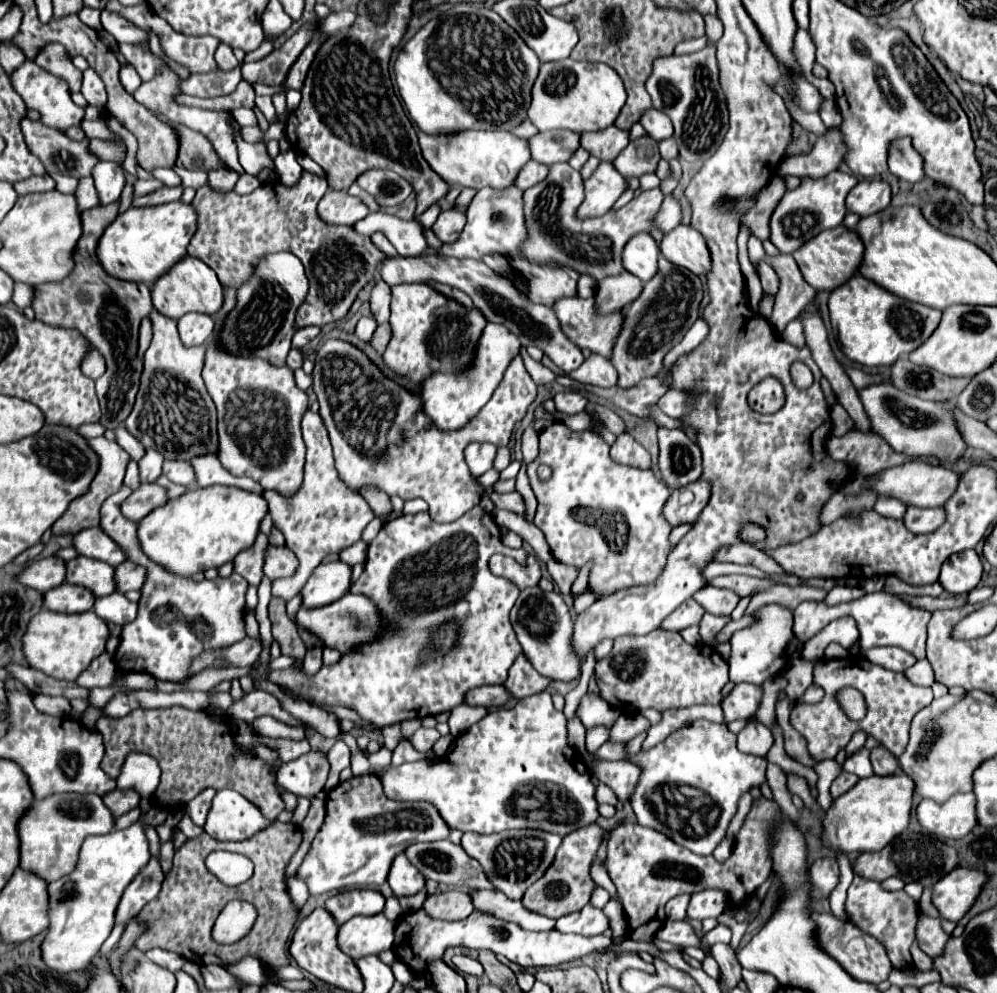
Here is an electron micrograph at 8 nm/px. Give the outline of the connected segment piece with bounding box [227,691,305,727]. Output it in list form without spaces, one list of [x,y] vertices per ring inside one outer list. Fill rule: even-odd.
[[[251,691],[249,695],[245,695],[241,701],[235,701],[229,711],[227,711],[233,719],[241,719],[241,721],[247,721],[251,723],[253,719],[257,717],[263,717],[263,715],[271,715],[275,717],[277,721],[285,723],[285,725],[291,725],[291,727],[305,727],[305,723],[297,717],[293,717],[289,711],[285,711],[281,707],[281,701],[267,693],[267,691]]]

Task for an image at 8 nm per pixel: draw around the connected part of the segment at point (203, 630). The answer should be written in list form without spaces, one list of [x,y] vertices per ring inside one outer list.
[[[123,485],[119,493],[111,495],[101,507],[101,529],[113,537],[121,549],[127,553],[129,561],[143,565],[147,569],[147,581],[141,589],[139,615],[133,623],[123,627],[121,643],[115,655],[117,667],[125,671],[145,671],[155,679],[163,681],[185,681],[189,661],[197,657],[205,649],[213,647],[229,647],[241,641],[245,636],[245,593],[247,581],[233,573],[231,577],[215,577],[211,581],[193,581],[189,577],[177,577],[161,565],[153,565],[149,557],[145,557],[139,541],[137,541],[137,523],[129,521],[121,513],[121,503],[131,495],[131,491]]]

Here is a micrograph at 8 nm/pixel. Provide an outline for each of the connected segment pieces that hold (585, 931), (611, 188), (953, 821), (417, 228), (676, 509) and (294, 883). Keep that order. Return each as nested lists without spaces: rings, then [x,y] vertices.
[[[585,905],[581,911],[557,919],[557,929],[561,933],[577,933],[577,935],[593,937],[607,931],[609,921],[601,909],[593,909],[591,905]]]
[[[603,161],[595,173],[585,181],[585,201],[579,207],[579,217],[599,217],[607,213],[615,201],[625,193],[627,179],[613,169],[611,163]]]
[[[957,793],[957,797],[949,797],[945,803],[923,799],[917,807],[917,817],[927,831],[939,837],[961,839],[977,825],[975,803],[973,793]]]
[[[383,211],[369,213],[365,219],[357,221],[353,229],[361,235],[373,235],[375,231],[385,233],[385,237],[395,245],[401,257],[417,257],[427,249],[427,239],[423,233],[423,225],[419,221],[403,221]]]
[[[695,481],[695,483],[689,483],[687,487],[683,489],[677,489],[671,493],[671,497],[667,499],[665,503],[665,519],[677,527],[681,523],[693,523],[701,509],[707,505],[709,501],[709,481]]]
[[[293,873],[293,875],[289,877],[287,885],[289,885],[289,893],[291,893],[293,901],[297,901],[297,905],[299,905],[299,907],[303,907],[303,903],[305,903],[305,901],[307,901],[307,897],[309,897],[307,883],[305,883],[301,877],[297,877],[297,873]]]

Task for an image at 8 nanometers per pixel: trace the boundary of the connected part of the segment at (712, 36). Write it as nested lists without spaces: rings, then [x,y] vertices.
[[[707,15],[705,17],[705,25],[707,25],[707,39],[711,43],[717,43],[721,39],[721,33],[723,33],[723,25],[721,21],[715,17],[715,15]]]

